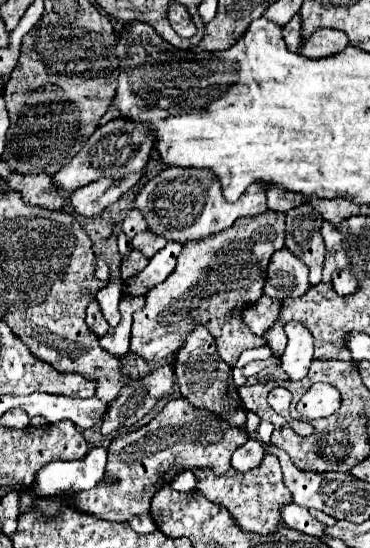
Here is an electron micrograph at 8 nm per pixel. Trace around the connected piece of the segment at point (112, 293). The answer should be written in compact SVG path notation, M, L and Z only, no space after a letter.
M109 282L107 288L99 290L97 294L97 302L99 302L99 308L105 316L105 320L109 322L109 326L117 326L119 320L121 320L121 314L119 314L119 300L121 300L121 290L123 290L123 282Z

